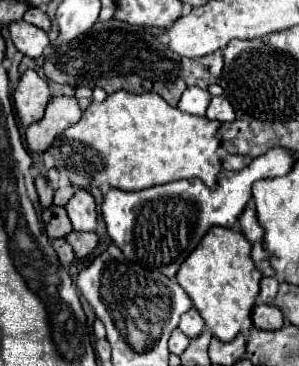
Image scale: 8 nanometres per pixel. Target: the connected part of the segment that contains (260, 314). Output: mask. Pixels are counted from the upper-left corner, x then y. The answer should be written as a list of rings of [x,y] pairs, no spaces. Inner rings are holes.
[[[254,305],[252,323],[256,329],[274,331],[282,327],[282,313],[274,305]]]

